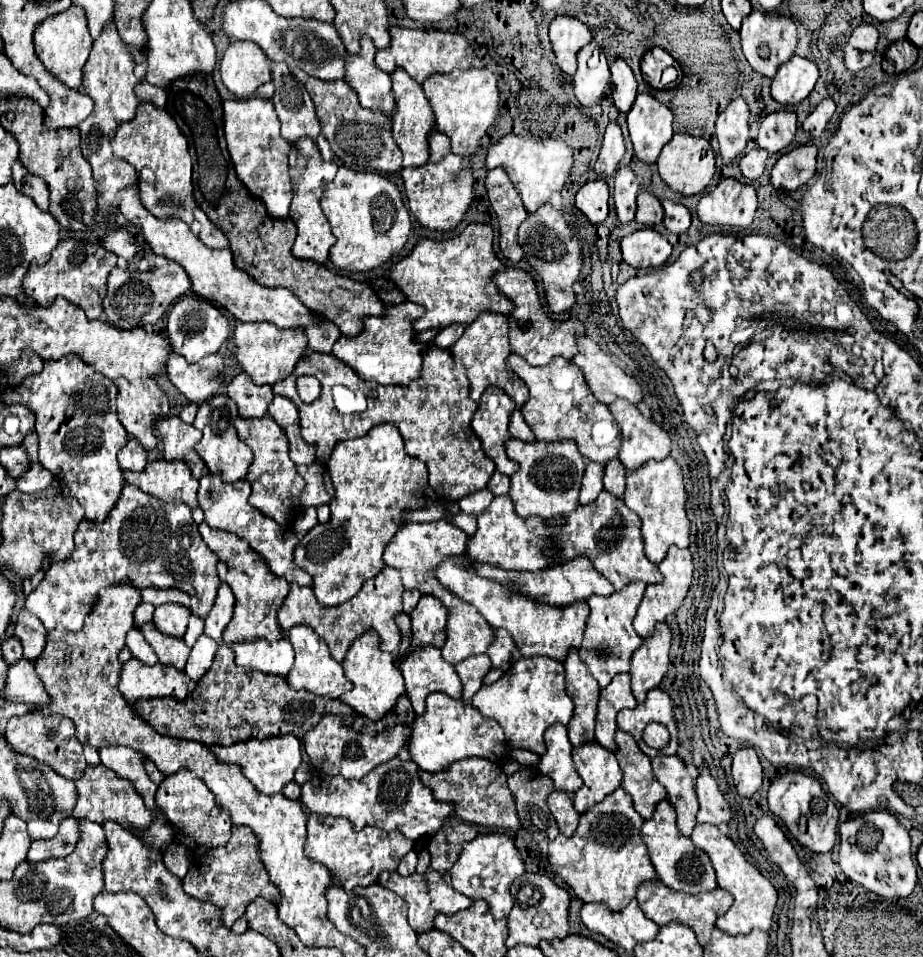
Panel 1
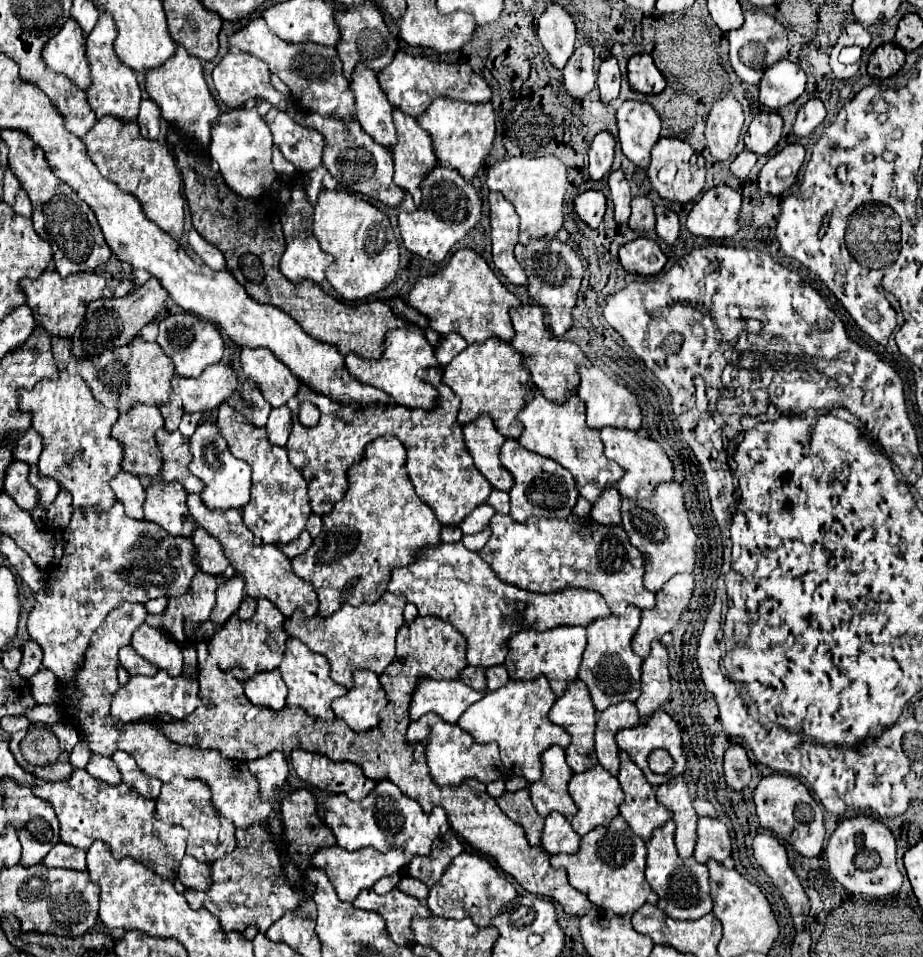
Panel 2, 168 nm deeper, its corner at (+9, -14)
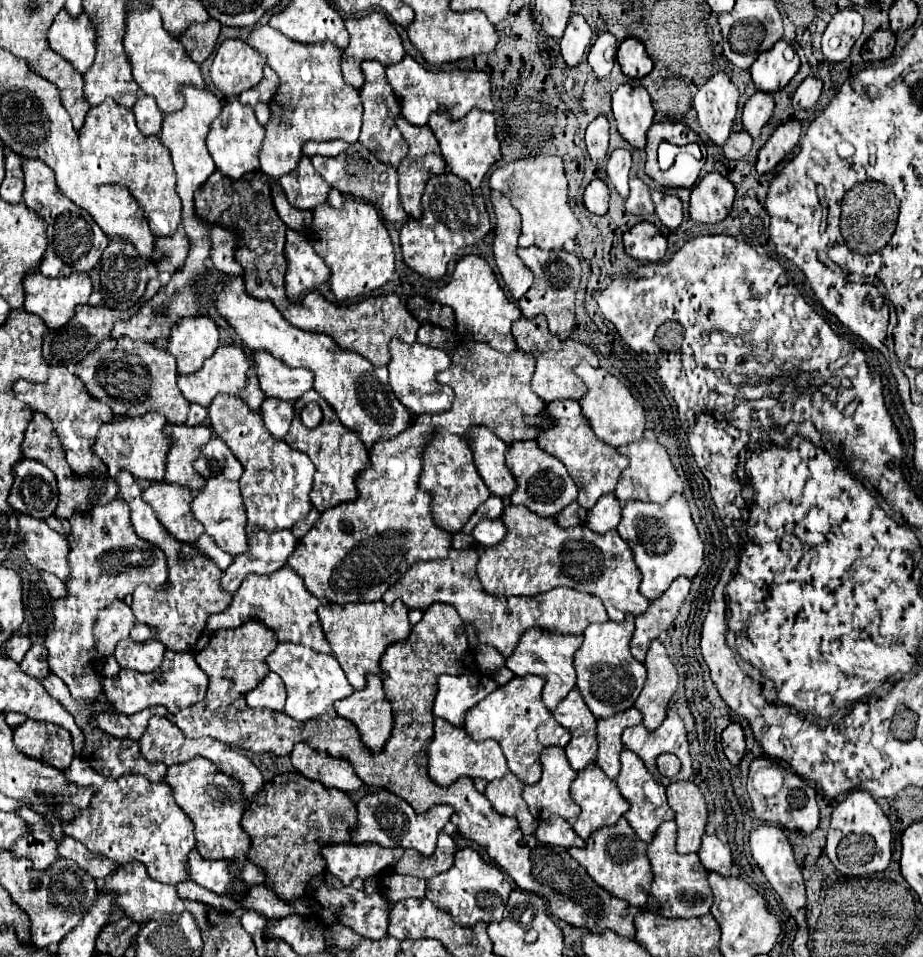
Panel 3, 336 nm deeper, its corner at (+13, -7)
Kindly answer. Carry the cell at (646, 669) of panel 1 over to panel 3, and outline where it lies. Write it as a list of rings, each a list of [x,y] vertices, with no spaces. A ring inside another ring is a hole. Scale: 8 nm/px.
[[[659,639],[651,641],[645,659],[645,669],[647,681],[635,701],[635,707],[643,713],[643,725],[653,731],[663,723],[667,715],[667,703],[673,691],[677,689],[677,671]]]

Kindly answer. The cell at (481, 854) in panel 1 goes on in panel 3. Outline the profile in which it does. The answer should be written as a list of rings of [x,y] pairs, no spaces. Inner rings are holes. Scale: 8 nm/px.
[[[471,847],[459,849],[455,853],[453,867],[427,881],[427,899],[439,909],[447,909],[453,915],[455,923],[463,927],[471,927],[479,921],[485,921],[485,923],[499,921],[507,905],[509,893],[511,893],[511,883],[507,883],[505,873],[497,865],[487,863]]]

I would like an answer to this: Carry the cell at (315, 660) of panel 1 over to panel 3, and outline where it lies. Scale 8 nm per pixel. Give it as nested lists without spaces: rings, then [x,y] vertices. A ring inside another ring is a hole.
[[[279,643],[277,649],[267,657],[267,665],[271,667],[271,671],[275,671],[283,679],[283,683],[287,687],[285,711],[293,719],[299,719],[299,721],[317,719],[321,715],[335,717],[337,713],[333,709],[333,703],[355,691],[349,685],[339,661],[333,655],[317,653],[317,651],[297,645],[297,643]]]

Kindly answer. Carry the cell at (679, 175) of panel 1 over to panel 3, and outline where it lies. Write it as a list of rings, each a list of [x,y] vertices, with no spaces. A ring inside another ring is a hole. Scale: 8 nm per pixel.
[[[653,123],[651,129],[647,131],[647,165],[645,165],[645,173],[657,181],[663,187],[669,187],[669,179],[665,179],[665,171],[659,169],[657,165],[657,147],[659,143],[669,141],[669,143],[677,143],[677,145],[685,145],[685,143],[695,143],[699,141],[699,137],[695,135],[693,129],[689,129],[687,125],[681,123]]]

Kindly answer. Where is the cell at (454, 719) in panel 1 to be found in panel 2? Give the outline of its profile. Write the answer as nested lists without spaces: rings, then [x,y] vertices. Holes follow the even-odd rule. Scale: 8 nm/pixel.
[[[425,714],[419,720],[409,724],[407,730],[407,740],[409,742],[421,742],[429,740],[427,744],[427,766],[431,770],[431,778],[439,786],[459,786],[467,778],[477,778],[483,784],[489,784],[493,780],[499,780],[505,776],[505,768],[499,758],[499,748],[497,744],[477,744],[471,734],[463,732],[457,724],[443,722],[435,714]]]

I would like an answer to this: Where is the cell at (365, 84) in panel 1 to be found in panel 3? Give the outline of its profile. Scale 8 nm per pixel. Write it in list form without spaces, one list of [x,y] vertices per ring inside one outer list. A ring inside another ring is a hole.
[[[363,61],[361,71],[365,75],[365,83],[363,83],[363,87],[359,87],[359,97],[365,107],[365,115],[363,115],[363,127],[361,127],[359,141],[363,145],[367,145],[367,149],[371,149],[371,153],[375,157],[379,157],[383,163],[391,163],[393,167],[397,167],[399,159],[403,159],[407,155],[407,143],[403,141],[403,137],[391,135],[391,129],[395,127],[393,119],[395,119],[395,115],[399,115],[399,101],[397,101],[397,97],[393,97],[391,87],[387,85],[385,67],[379,61]]]

